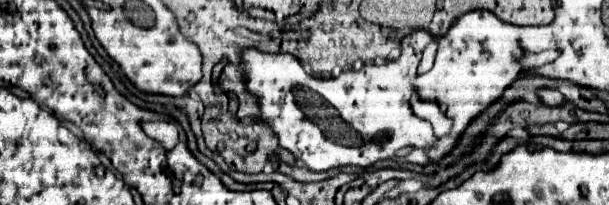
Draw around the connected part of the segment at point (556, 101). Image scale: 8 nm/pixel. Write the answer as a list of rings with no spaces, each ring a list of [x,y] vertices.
[[[540,87],[540,89],[536,89],[536,93],[540,95],[540,99],[542,99],[546,105],[562,105],[562,103],[564,103],[564,95],[560,95],[558,89]]]

